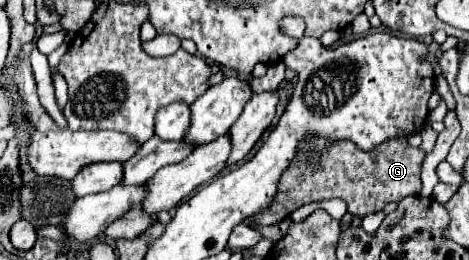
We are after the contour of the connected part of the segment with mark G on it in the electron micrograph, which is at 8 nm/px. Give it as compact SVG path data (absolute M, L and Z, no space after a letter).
M407 137L387 139L371 153L359 151L351 141L327 143L323 139L307 139L303 151L295 155L295 163L287 169L287 175L283 175L283 183L279 183L279 195L275 195L271 211L255 215L253 221L259 225L275 225L305 203L319 203L335 197L347 203L347 213L351 215L363 217L367 213L383 211L387 203L421 193L423 159L425 153L419 147L409 145Z

